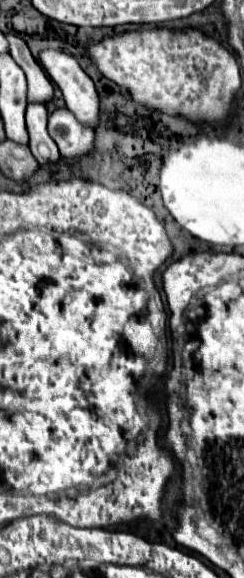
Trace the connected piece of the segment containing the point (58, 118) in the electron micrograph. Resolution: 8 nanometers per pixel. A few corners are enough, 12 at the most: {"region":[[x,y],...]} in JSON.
{"region":[[67,108],[49,116],[49,134],[67,160],[93,152],[93,130]]}

